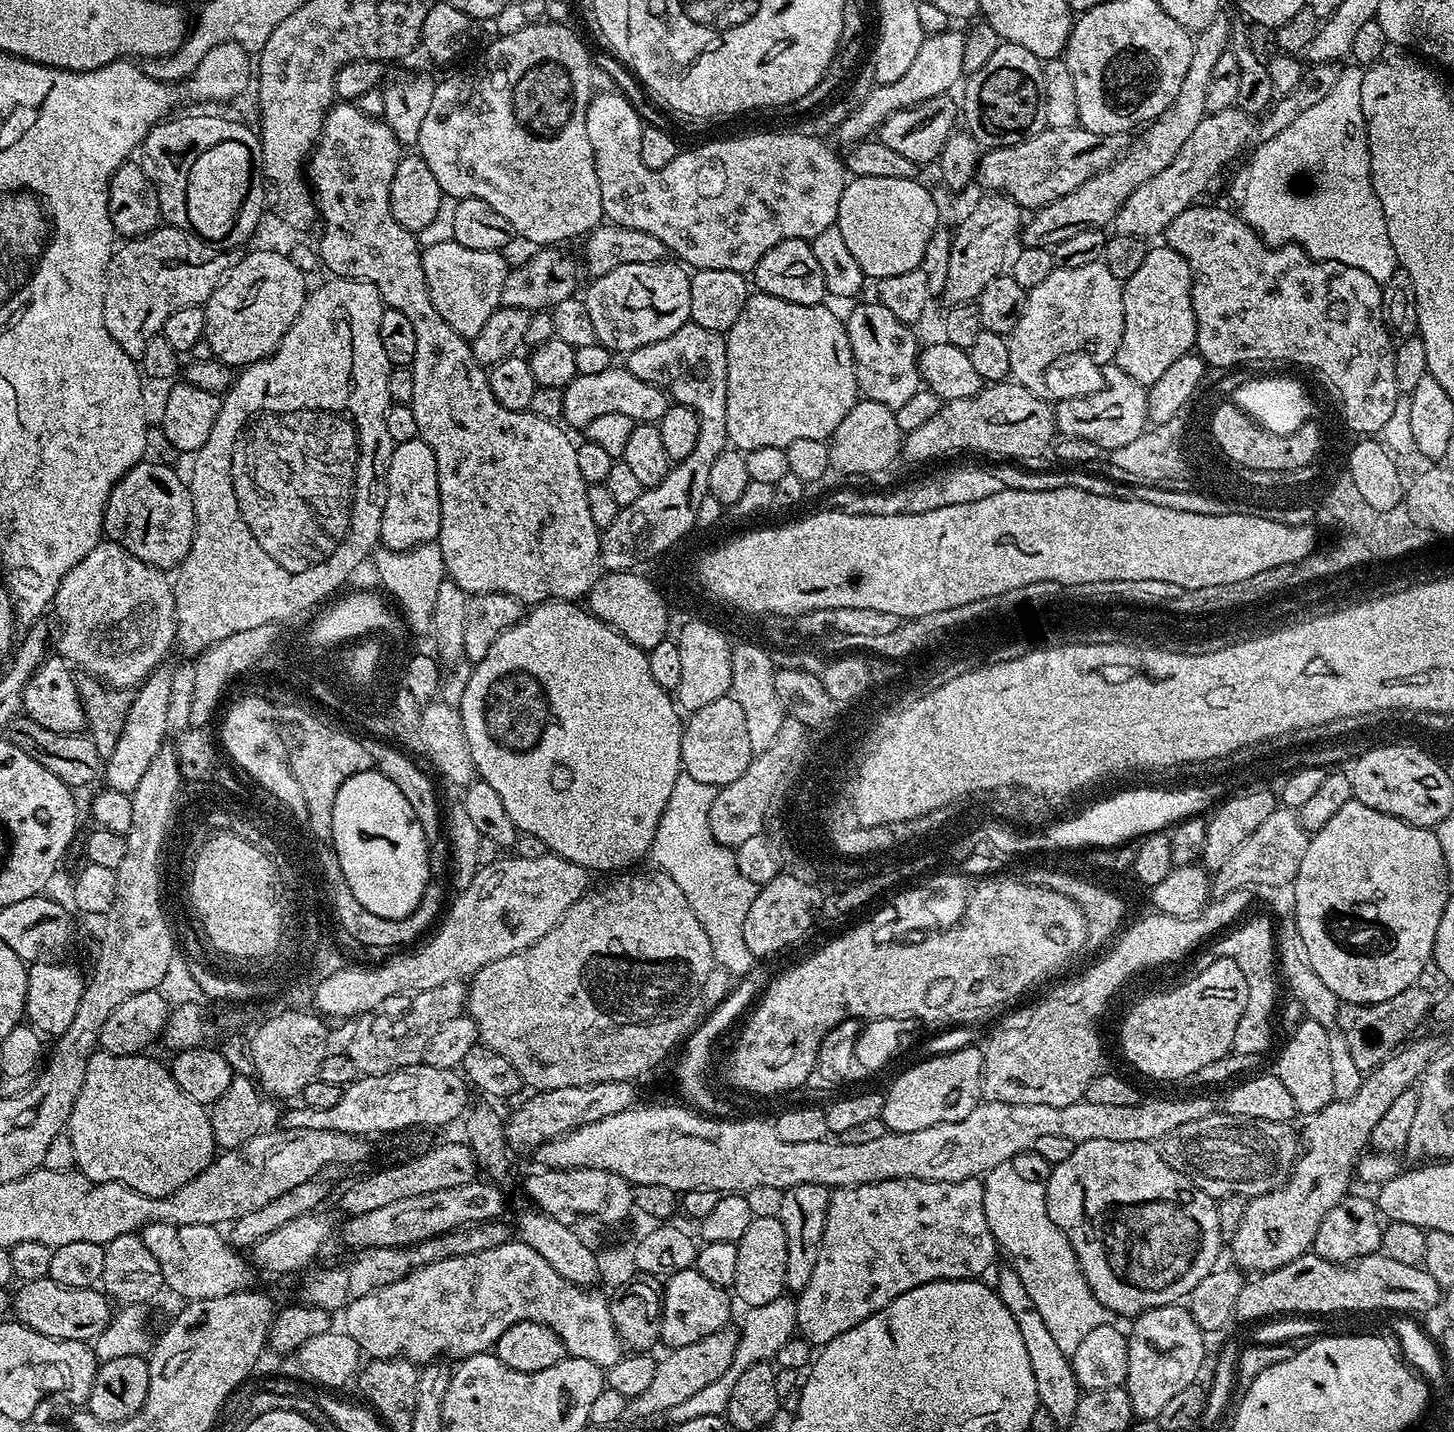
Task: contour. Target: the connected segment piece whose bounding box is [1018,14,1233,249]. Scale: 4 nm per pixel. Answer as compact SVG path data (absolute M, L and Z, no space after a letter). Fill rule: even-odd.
M1216 16L1214 22L1210 22L1210 26L1195 33L1190 70L1186 70L1182 90L1178 90L1170 107L1162 110L1162 114L1139 133L1141 136L1133 144L1131 141L1127 151L1109 168L1102 169L1097 176L1082 182L1082 186L1075 188L1070 194L1035 209L1031 213L1032 221L1028 220L1023 225L1018 236L1023 247L1051 249L1058 242L1070 238L1070 234L1078 234L1078 230L1107 229L1120 207L1126 202L1126 198L1130 198L1130 194L1134 194L1138 186L1154 178L1154 174L1162 174L1162 170L1166 170L1166 166L1170 166L1170 162L1178 158L1178 150L1186 146L1186 138L1194 134L1198 122L1202 122L1206 114L1206 89L1210 86L1210 74L1214 74L1214 65L1218 63L1218 58L1222 58L1224 52L1229 51L1233 21L1227 20L1226 16Z

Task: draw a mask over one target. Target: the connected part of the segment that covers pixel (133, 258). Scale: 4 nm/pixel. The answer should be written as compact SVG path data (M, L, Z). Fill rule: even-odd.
M159 226L148 236L125 239L121 243L124 245L113 251L108 264L104 295L106 330L126 355L133 358L142 355L152 336L163 333L166 318L170 318L174 310L203 305L234 263L227 251L220 250L217 256L201 264L168 264L167 231L167 227Z

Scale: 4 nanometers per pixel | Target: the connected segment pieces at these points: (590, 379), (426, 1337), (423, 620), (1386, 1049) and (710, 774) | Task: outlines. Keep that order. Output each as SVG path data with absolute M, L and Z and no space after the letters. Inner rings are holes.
M624 366L607 368L602 370L602 374L577 375L562 391L564 397L560 403L560 411L563 423L569 429L587 429L588 424L598 418L598 414L611 412L626 414L637 422L659 422L670 403L667 392L650 382L642 382L642 378L634 378L634 374L630 374Z
M509 1242L502 1246L494 1246L490 1250L482 1250L478 1254L466 1254L465 1256L455 1256L454 1258L446 1258L438 1262L430 1262L430 1266L422 1266L418 1270L414 1270L406 1278L390 1282L370 1294L366 1294L362 1298L350 1302L348 1307L343 1309L342 1312L345 1324L343 1324L343 1327L346 1329L348 1336L354 1338L354 1342L358 1342L361 1353L365 1357L375 1358L377 1360L390 1360L403 1357L403 1359L410 1360L417 1366L427 1366L431 1365L437 1358L444 1358L440 1356L463 1358L465 1356L473 1356L479 1352L489 1351L489 1349L496 1345L498 1338L502 1338L502 1334L506 1334L506 1330L510 1330L510 1326L529 1320L530 1322L544 1324L550 1330L554 1330L554 1334L558 1334L558 1338L564 1343L564 1351L567 1355L586 1358L590 1362L599 1364L601 1368L607 1370L610 1366L614 1366L614 1362L618 1362L621 1356L625 1355L626 1348L616 1332L616 1327L612 1321L612 1315L608 1309L609 1297L607 1295L603 1296L602 1293L596 1291L585 1290L583 1287L567 1281L566 1278L562 1278L562 1275L558 1274L558 1270L554 1270L554 1267L546 1262L542 1254L536 1253L530 1246L521 1242Z
M429 542L419 544L416 548L409 548L407 552L380 550L375 553L375 556L376 572L380 575L380 584L400 603L398 608L407 627L412 627L416 632L427 633L432 626L434 598L438 594L440 581L446 576L444 563L440 561L439 547Z
M1413 986L1386 998L1386 1002L1373 1004L1341 1003L1336 1021L1346 1034L1346 1046L1350 1046L1350 1055L1360 1071L1367 1074L1393 1055L1409 1039L1408 1035L1434 1012L1434 996L1421 986Z
M730 694L691 713L681 736L680 759L685 775L715 788L724 787L740 778L754 755L750 734L746 730L745 711Z

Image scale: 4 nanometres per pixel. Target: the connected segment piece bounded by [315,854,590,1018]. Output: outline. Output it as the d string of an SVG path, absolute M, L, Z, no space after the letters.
M549 854L542 858L522 858L513 855L511 859L499 858L492 865L481 867L470 882L470 886L463 888L457 895L460 897L453 904L451 901L447 905L442 916L442 923L427 937L428 944L421 943L419 945L421 948L417 952L405 951L403 954L389 955L392 957L377 968L344 968L342 970L340 968L325 975L316 988L317 1006L315 1007L321 1013L326 1012L330 1016L359 1018L365 1014L375 1013L375 1008L387 996L396 996L399 992L408 991L415 994L434 986L442 986L442 982L447 980L464 980L471 977L490 962L521 952L522 949L538 942L559 922L564 911L574 902L578 902L578 898L590 887L589 869L562 856Z

